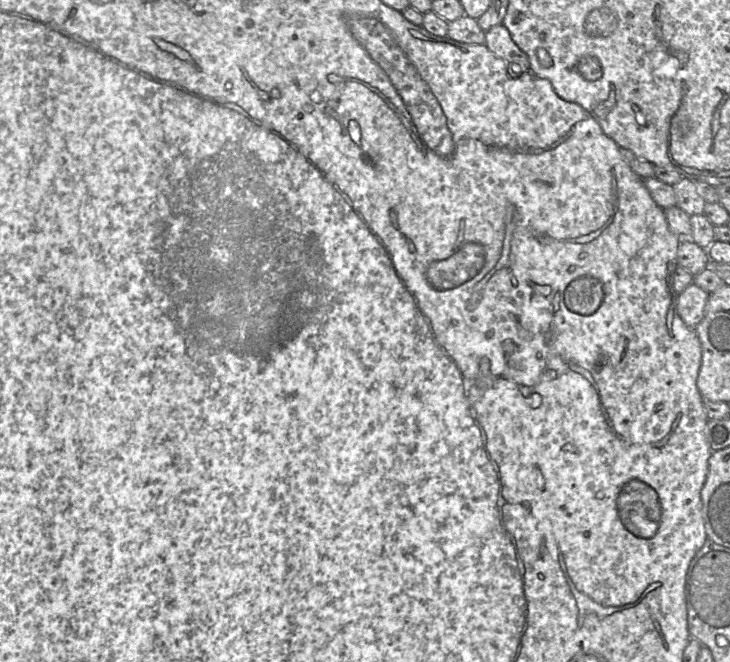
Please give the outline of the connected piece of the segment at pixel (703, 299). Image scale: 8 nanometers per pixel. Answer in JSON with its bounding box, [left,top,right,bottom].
[677,283,709,329]

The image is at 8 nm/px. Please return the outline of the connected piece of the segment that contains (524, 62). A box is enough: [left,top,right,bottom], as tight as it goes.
[484,24,529,71]

